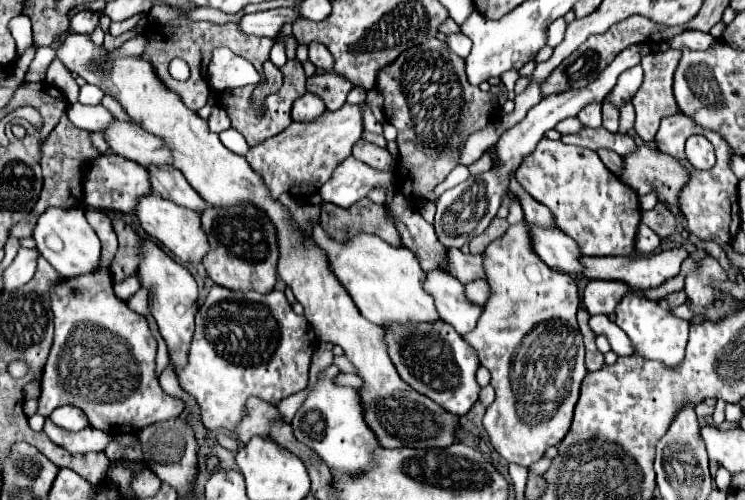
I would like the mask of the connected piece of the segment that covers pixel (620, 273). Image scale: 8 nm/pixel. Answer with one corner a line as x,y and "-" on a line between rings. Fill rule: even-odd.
674,247
668,251
652,253
652,255
630,255
630,257
582,257
584,277
588,279
612,279
624,281
630,289
650,289
660,287
664,281
676,277
680,273
680,263
688,257
688,251
682,247

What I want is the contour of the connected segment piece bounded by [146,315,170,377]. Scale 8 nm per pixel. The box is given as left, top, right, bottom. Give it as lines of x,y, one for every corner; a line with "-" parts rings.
147,315
146,319
157,341
157,354
156,354
156,376
159,377
161,372
170,364
170,357
167,349
167,345
160,335
156,322
151,315

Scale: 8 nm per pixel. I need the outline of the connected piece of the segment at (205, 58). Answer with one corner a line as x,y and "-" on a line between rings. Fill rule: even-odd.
178,17
166,25
160,25
156,21
150,21
148,27
144,29
144,37
148,39
146,49
142,53
142,59
148,59
152,67
156,67
156,75
160,75
160,81
176,91
184,105
192,111
198,111
200,107
206,105
206,73
211,60
214,47
228,47
240,57
246,57
254,67
262,67
264,61
270,57
270,47
274,45
274,39
268,37
254,37
254,35
244,35
236,23
226,23
226,25
216,25
210,21
190,21
188,17
-
174,57
180,57
188,63
190,67
190,77
186,81
176,81
168,73
168,65

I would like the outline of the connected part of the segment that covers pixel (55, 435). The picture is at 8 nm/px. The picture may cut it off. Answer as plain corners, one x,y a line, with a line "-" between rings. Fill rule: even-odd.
50,417
44,423
44,433
50,437
50,441
58,443
60,447
64,447
70,453
88,453
88,451
104,451
104,447
108,445
108,439
112,439
108,433
104,431
96,431
94,427
86,427
80,433
72,433
66,431
58,425
54,425
50,421

